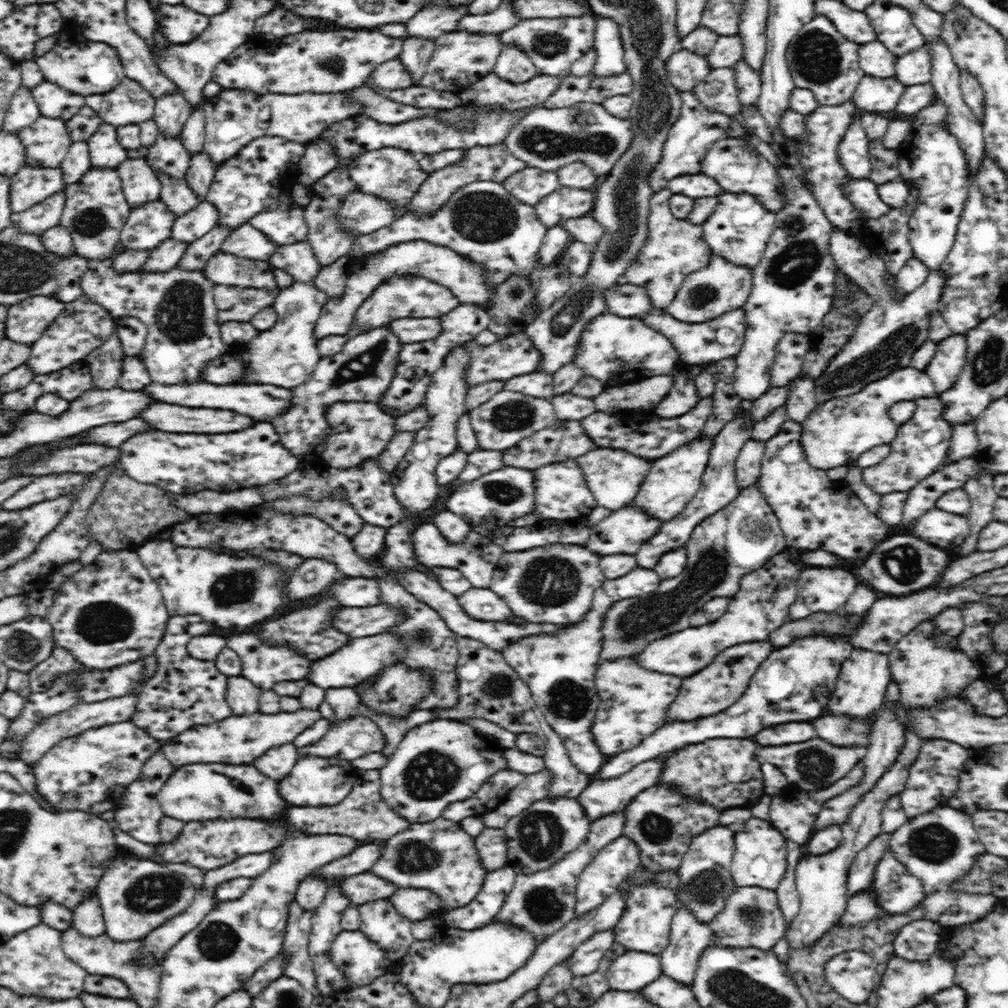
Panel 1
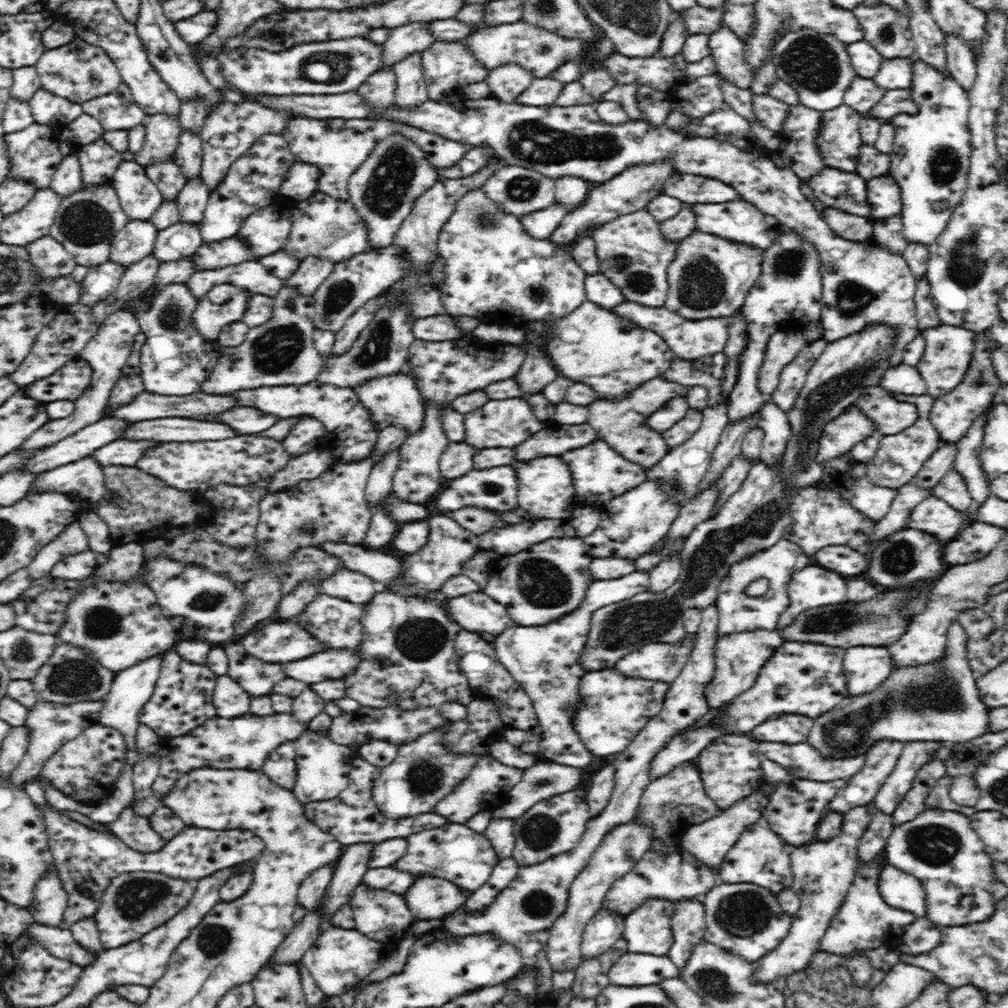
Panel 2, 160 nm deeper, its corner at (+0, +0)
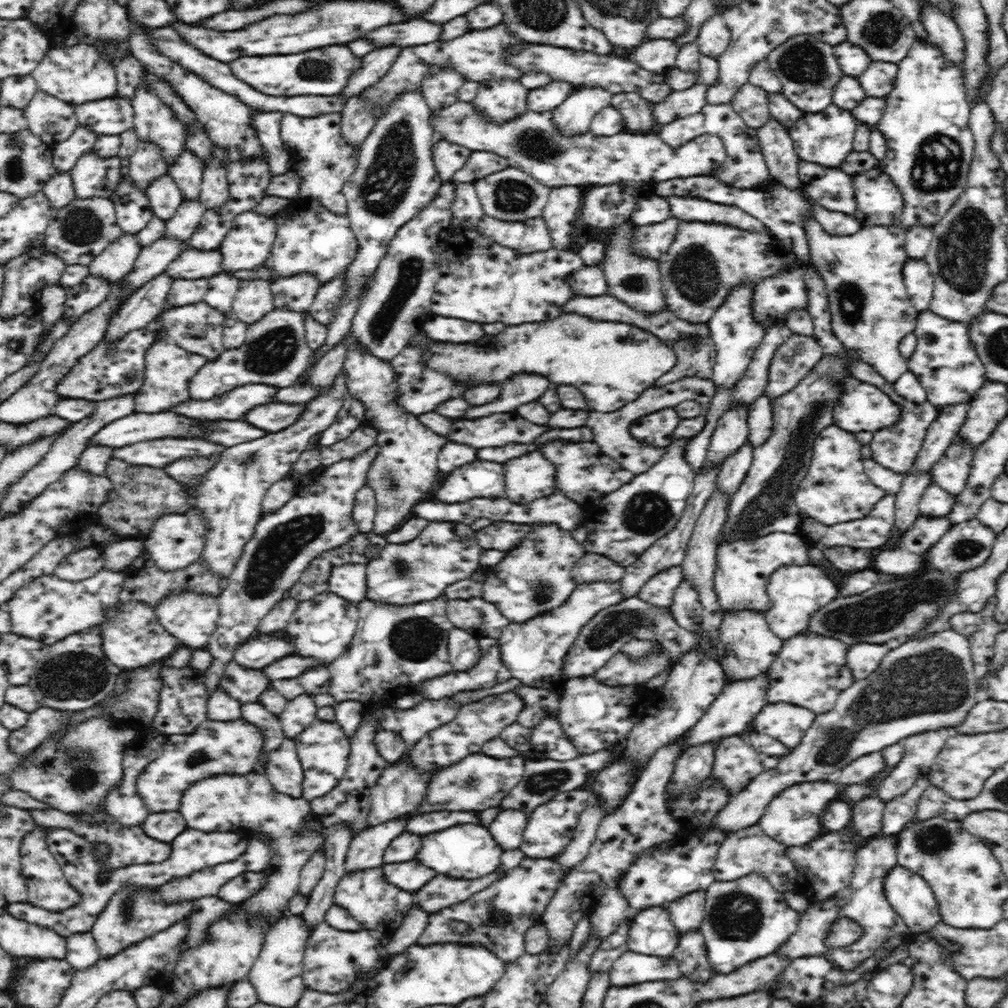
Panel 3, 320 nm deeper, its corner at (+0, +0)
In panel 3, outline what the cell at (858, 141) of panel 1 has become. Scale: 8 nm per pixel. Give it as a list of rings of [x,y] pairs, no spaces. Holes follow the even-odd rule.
[[[834,104],[817,113],[804,113],[790,128],[795,153],[800,161],[813,162],[825,167],[836,168],[853,150],[853,140],[859,123],[853,114]]]

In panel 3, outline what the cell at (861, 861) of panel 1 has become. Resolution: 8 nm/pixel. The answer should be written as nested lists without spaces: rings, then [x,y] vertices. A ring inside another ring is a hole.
[[[866,797],[851,808],[851,822],[861,842],[884,835],[881,829],[885,802],[880,797]]]

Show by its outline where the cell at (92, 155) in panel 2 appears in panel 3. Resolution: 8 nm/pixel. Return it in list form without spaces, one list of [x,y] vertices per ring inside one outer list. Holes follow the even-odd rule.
[[[93,150],[80,156],[74,168],[69,170],[75,198],[109,198],[123,172],[120,159],[118,156],[102,158]]]

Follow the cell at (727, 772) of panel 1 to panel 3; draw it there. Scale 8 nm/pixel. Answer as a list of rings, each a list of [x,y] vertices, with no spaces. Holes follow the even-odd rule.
[[[738,735],[726,737],[717,743],[709,776],[714,777],[733,796],[744,790],[748,782],[756,778],[756,774],[762,774],[764,766],[760,762],[760,754]]]

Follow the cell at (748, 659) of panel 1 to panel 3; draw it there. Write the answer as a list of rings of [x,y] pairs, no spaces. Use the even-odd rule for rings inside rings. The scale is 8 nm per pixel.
[[[733,610],[722,614],[716,653],[719,664],[724,669],[724,682],[754,678],[767,671],[783,645],[769,627],[765,616],[756,610]]]

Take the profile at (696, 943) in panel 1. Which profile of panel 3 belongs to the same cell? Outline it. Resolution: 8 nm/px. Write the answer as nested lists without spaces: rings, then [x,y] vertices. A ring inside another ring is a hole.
[[[694,891],[676,900],[661,904],[670,915],[678,933],[685,933],[701,927],[705,915],[705,891]]]

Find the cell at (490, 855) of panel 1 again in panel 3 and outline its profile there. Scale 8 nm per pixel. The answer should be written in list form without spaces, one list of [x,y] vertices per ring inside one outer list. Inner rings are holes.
[[[501,809],[496,818],[487,826],[504,850],[519,848],[528,814],[522,810]]]

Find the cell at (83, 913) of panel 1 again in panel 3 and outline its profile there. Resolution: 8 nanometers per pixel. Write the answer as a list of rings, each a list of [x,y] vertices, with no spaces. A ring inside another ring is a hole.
[[[91,932],[72,934],[66,939],[65,961],[74,972],[94,966],[101,959]]]

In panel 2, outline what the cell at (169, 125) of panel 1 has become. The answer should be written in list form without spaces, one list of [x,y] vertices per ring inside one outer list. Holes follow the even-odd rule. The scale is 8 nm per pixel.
[[[150,114],[141,125],[145,128],[144,146],[133,156],[133,161],[146,167],[170,160],[182,132],[179,118],[167,114]]]

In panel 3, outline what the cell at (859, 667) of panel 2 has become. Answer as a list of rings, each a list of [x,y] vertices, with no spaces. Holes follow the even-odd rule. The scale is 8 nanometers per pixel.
[[[890,639],[885,643],[861,642],[849,646],[846,665],[854,680],[866,678],[880,666],[888,652],[903,643],[902,639]]]

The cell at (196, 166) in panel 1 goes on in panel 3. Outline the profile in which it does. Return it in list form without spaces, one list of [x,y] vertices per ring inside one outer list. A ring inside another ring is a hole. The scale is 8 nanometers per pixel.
[[[183,200],[176,214],[165,222],[165,236],[182,241],[190,240],[206,212],[201,200]]]

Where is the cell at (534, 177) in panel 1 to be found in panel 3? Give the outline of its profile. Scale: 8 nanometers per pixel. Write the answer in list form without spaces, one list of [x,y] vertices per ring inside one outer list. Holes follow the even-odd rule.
[[[508,166],[473,183],[484,212],[492,218],[505,221],[520,221],[541,216],[551,191],[550,186],[540,184],[523,170]]]

